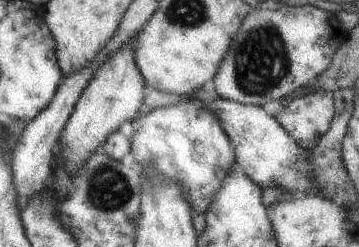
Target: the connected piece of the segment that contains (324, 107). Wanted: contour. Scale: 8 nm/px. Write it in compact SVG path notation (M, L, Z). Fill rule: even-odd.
M322 90L296 97L292 101L287 99L282 102L283 109L277 113L276 122L292 135L292 139L296 143L300 143L306 150L312 150L324 136L324 133L327 133L332 126L332 121L335 117L333 101L334 92Z

